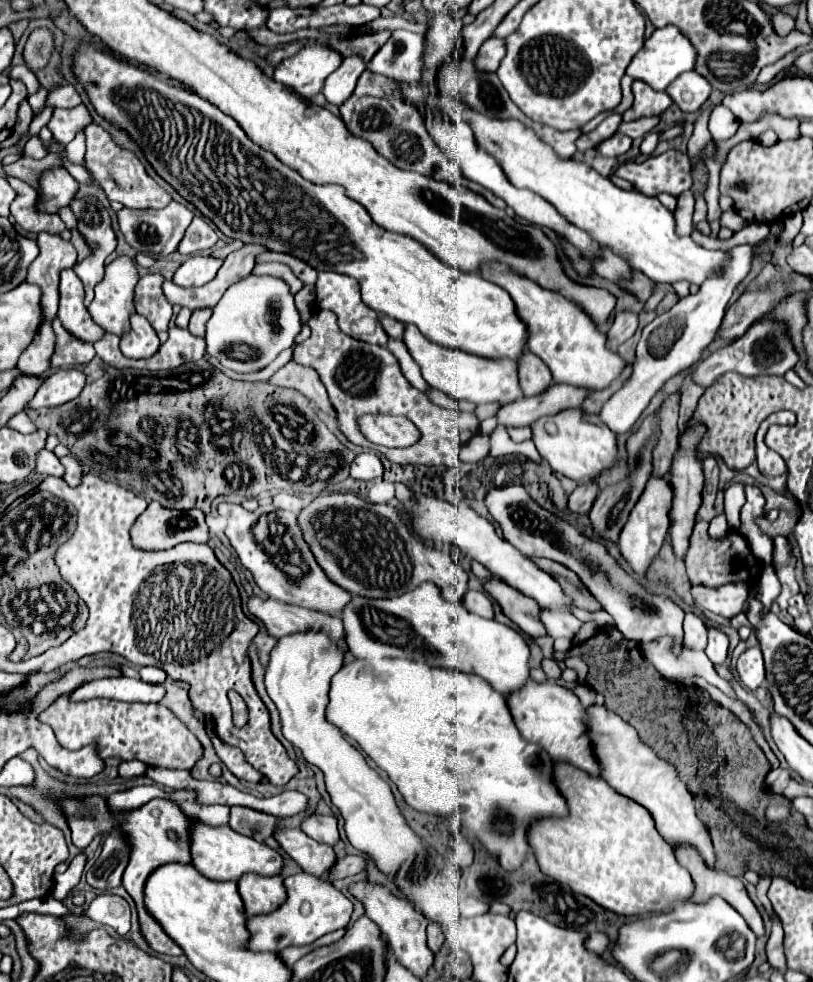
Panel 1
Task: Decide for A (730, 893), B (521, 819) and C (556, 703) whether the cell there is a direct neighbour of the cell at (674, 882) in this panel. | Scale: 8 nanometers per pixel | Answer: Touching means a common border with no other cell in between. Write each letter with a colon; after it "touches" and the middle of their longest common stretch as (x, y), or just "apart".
A: touches (686, 870)
B: touches (548, 816)
C: touches (577, 767)

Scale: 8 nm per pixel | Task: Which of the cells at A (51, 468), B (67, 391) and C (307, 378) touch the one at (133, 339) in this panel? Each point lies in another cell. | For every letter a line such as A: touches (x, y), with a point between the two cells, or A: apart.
A: apart
B: apart
C: apart

